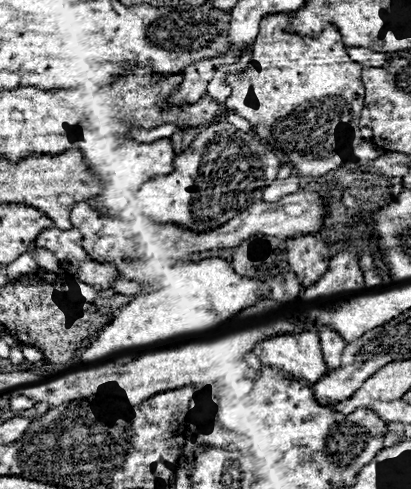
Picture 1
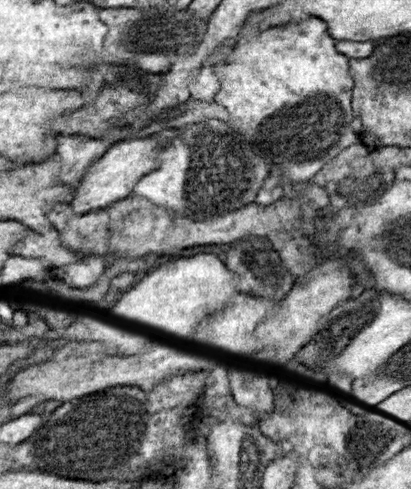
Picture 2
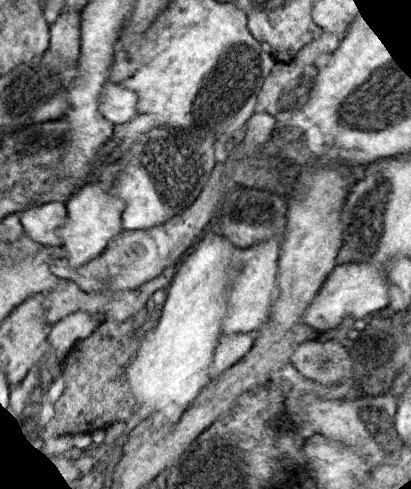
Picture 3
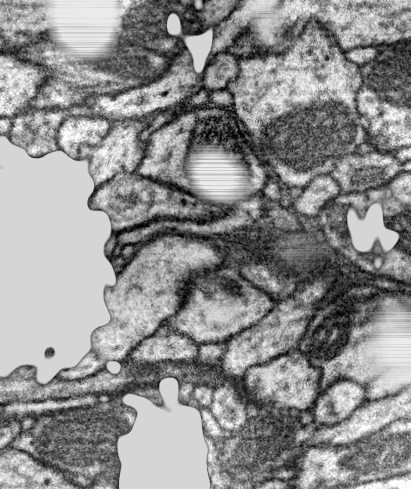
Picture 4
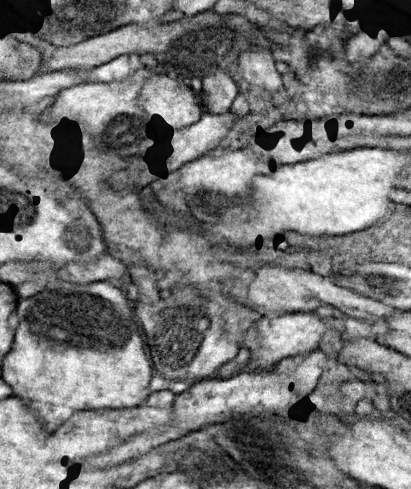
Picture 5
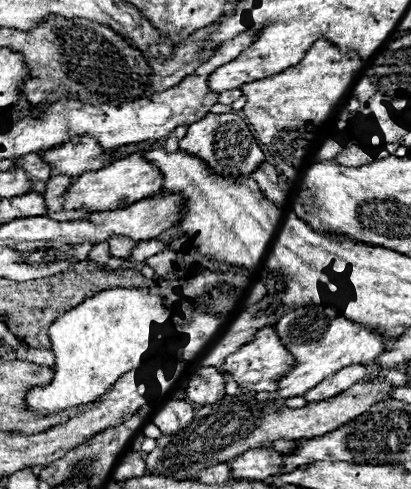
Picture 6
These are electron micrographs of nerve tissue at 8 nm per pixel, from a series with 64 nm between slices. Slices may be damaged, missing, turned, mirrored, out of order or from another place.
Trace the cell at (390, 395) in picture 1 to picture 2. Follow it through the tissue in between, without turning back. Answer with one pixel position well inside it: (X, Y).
(400, 409)

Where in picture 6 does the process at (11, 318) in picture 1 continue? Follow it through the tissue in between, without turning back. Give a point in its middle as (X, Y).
(27, 308)

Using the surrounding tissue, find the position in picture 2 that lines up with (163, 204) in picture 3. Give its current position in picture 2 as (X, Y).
(184, 190)

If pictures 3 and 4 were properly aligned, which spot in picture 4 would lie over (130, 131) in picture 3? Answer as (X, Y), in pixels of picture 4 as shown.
(210, 100)

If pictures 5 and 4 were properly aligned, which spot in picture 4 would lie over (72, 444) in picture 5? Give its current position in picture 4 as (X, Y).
(286, 16)

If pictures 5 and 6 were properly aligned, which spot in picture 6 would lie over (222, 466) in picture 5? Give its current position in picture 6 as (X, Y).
(151, 50)

